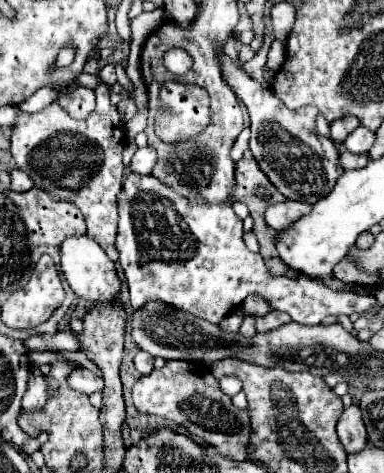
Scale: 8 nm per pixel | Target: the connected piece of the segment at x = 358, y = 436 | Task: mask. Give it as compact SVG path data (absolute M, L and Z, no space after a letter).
M349 405L343 409L343 415L337 421L337 435L347 453L355 453L365 447L367 431L357 405Z

